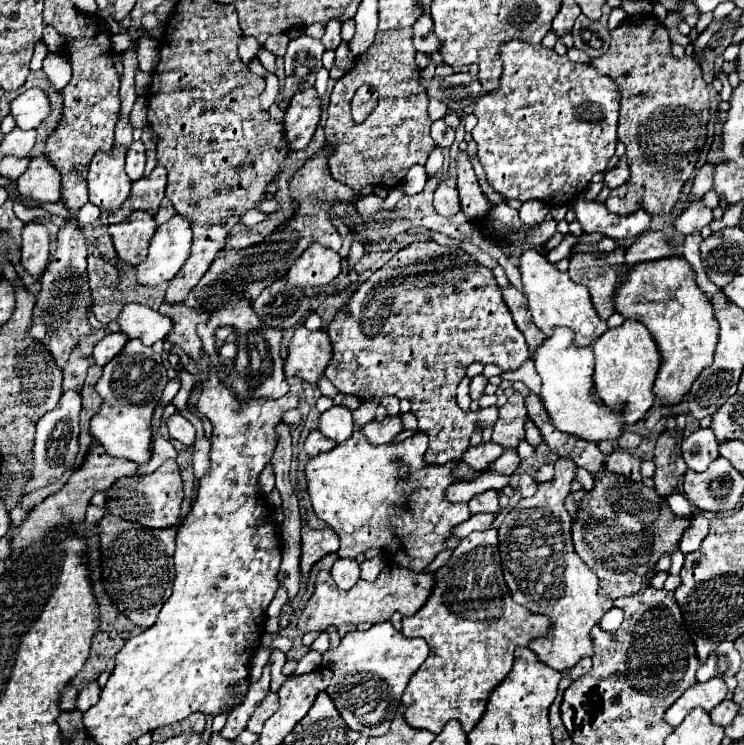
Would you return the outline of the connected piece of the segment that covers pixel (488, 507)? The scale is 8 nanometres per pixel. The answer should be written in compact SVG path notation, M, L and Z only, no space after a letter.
M487 490L469 501L471 513L495 513L499 510L499 492Z

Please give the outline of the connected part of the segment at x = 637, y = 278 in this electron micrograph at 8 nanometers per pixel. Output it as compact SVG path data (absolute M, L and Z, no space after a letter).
M665 257L665 259L655 259L649 263L639 263L631 267L631 273L627 275L627 279L621 281L615 289L615 309L625 319L633 319L633 317L641 319L641 323L653 335L661 353L661 367L653 385L653 393L661 403L667 403L667 407L677 405L683 399L683 395L691 389L699 373L707 365L711 365L713 355L715 355L715 345L719 341L719 323L713 317L711 301L697 287L691 265L683 257Z

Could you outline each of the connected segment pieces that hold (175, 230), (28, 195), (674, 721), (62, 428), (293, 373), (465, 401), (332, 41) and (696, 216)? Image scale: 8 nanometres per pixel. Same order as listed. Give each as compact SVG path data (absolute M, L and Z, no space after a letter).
M175 213L167 223L155 231L149 255L137 265L137 281L141 285L159 285L177 275L187 261L191 249L191 223L187 217Z
M35 157L31 159L29 169L17 179L19 193L25 201L33 201L31 207L41 207L43 203L59 203L61 193L61 175L59 171L47 161L47 157Z
M715 677L707 683L697 683L695 687L689 687L665 713L665 721L671 725L671 727L677 727L685 715L695 709L695 707L701 707L705 711L711 711L713 707L717 707L727 695L727 685L723 679Z
M65 391L59 399L59 405L45 413L37 423L35 445L33 445L33 469L27 485L23 485L23 493L29 495L31 491L49 485L53 479L59 479L65 473L79 453L79 411L81 411L81 395L75 391Z
M297 325L287 345L287 357L283 363L285 377L299 377L309 383L317 383L331 359L331 341L325 331L309 331L305 325Z
M463 377L459 387L457 387L457 404L463 411L469 411L469 403L471 403L471 397L469 397L469 377Z
M339 21L327 23L325 35L321 37L321 43L325 45L325 49L337 49L337 45L341 43L341 23Z
M695 201L693 205L689 205L689 209L681 217L677 217L677 221L675 221L675 233L679 233L679 235L697 233L705 225L709 225L711 219L713 219L711 209L703 207L701 201Z

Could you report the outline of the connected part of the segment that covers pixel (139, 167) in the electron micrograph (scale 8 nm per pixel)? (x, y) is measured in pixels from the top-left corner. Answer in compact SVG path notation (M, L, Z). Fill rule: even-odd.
M135 141L127 151L127 163L125 163L125 171L129 179L131 181L141 179L143 167L145 167L145 145L141 141Z

